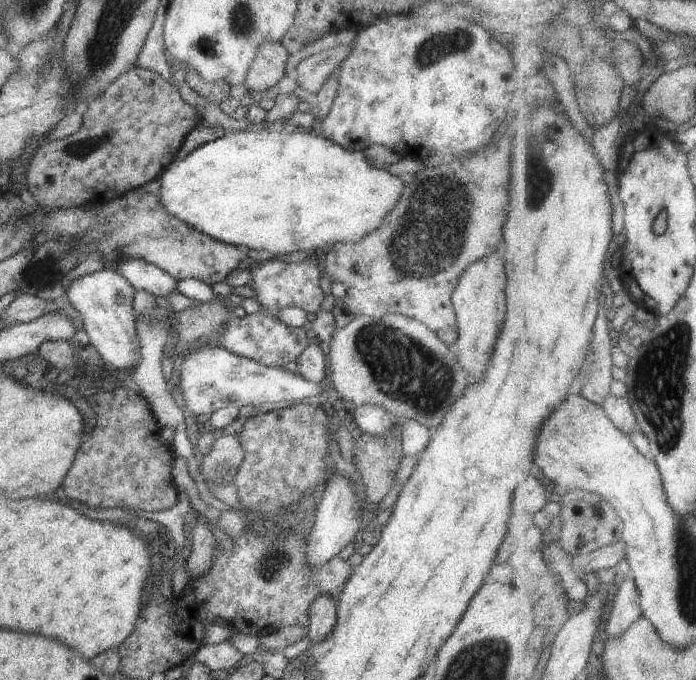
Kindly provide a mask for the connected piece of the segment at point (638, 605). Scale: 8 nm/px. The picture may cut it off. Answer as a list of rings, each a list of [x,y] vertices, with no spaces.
[[[632,575],[622,577],[624,582],[612,601],[613,609],[606,621],[606,632],[612,637],[622,636],[634,623],[647,618],[636,580]]]

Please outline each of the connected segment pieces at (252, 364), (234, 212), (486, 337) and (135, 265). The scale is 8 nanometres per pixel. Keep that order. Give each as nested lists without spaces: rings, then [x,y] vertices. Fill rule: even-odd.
[[[200,343],[196,349],[190,350],[179,367],[179,371],[175,374],[173,382],[177,382],[182,389],[182,398],[184,398],[184,406],[195,414],[212,414],[218,409],[236,405],[256,406],[264,404],[264,402],[280,402],[288,400],[288,402],[297,403],[298,401],[320,402],[320,390],[325,388],[319,383],[313,383],[306,380],[299,374],[294,374],[282,367],[269,367],[260,364],[258,361],[244,358],[236,353],[226,350],[220,346],[210,346],[208,343]]]
[[[251,128],[246,131],[228,133],[224,137],[199,146],[181,161],[172,162],[159,176],[158,181],[161,184],[158,194],[161,198],[163,209],[168,214],[179,218],[182,222],[207,234],[214,240],[219,240],[235,247],[241,247],[245,250],[249,248],[252,248],[252,250],[266,250],[266,252],[274,254],[274,257],[290,254],[290,252],[294,251],[315,251],[318,248],[323,249],[326,246],[331,247],[338,243],[355,245],[379,228],[385,216],[395,207],[405,185],[400,177],[391,174],[385,169],[378,169],[369,165],[361,151],[347,151],[345,148],[339,147],[335,142],[321,136],[318,131],[310,133],[303,133],[302,131],[299,133],[286,133],[280,128],[273,130]]]
[[[498,254],[484,258],[482,262],[470,266],[460,275],[460,282],[451,299],[457,320],[456,358],[472,380],[480,380],[490,364],[494,342],[502,330],[504,322],[504,260]]]
[[[119,257],[113,268],[136,291],[144,291],[155,297],[162,296],[162,298],[168,298],[172,293],[178,292],[177,280],[173,276],[145,260]]]

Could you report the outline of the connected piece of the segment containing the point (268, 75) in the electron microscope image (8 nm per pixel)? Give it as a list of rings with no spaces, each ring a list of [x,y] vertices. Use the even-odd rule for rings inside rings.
[[[262,43],[257,50],[256,58],[250,63],[247,77],[243,84],[249,95],[258,97],[263,91],[276,86],[285,75],[286,61],[289,52],[282,43]]]

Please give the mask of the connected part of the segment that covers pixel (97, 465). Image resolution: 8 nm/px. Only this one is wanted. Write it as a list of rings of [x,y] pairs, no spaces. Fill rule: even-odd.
[[[118,386],[112,391],[87,394],[86,400],[95,412],[97,423],[88,440],[79,446],[73,465],[62,479],[64,494],[99,509],[160,512],[180,504],[180,487],[171,475],[174,459],[168,445],[160,440],[157,420],[143,395]]]

